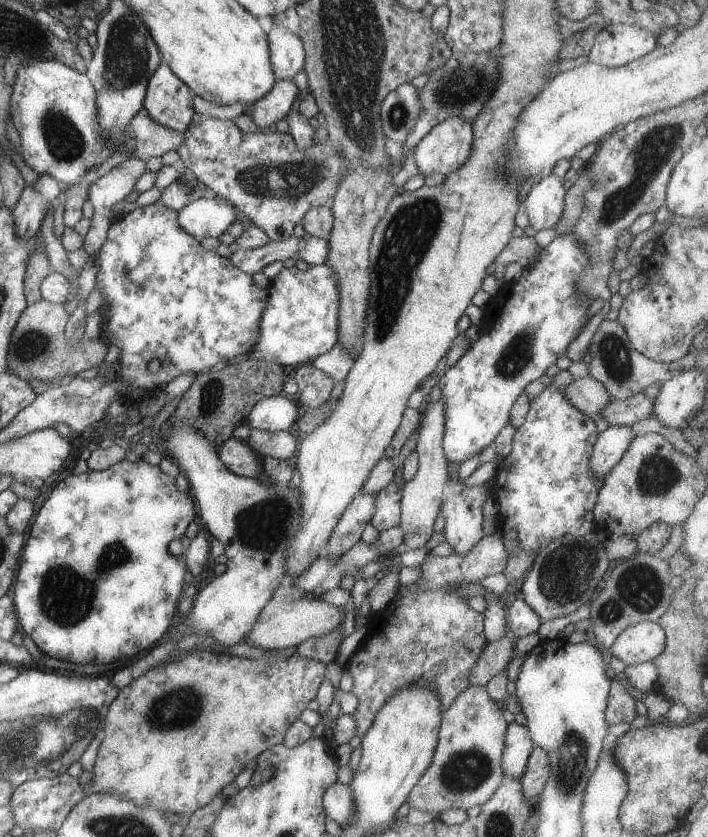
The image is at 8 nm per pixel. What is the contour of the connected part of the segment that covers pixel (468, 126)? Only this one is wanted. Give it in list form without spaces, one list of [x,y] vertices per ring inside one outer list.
[[[450,117],[432,128],[416,145],[415,160],[421,176],[440,172],[448,176],[470,156],[473,124],[462,117]]]

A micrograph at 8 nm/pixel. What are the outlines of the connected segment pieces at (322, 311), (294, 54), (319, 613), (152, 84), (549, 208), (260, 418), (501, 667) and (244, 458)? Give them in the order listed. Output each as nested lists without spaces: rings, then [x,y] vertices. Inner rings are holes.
[[[325,264],[301,271],[282,269],[267,287],[267,305],[261,314],[259,335],[248,356],[282,368],[311,362],[338,343],[339,292],[333,270]]]
[[[286,15],[273,16],[272,28],[267,33],[270,62],[276,81],[293,79],[305,68],[305,50],[300,37],[290,31],[284,23]]]
[[[272,599],[268,601],[262,612],[259,612],[254,628],[251,629],[244,641],[248,640],[256,646],[264,648],[268,653],[277,654],[285,648],[294,648],[294,646],[301,645],[305,640],[317,639],[325,634],[334,632],[335,629],[338,629],[344,623],[345,616],[344,607],[332,605],[320,599],[289,599],[285,601]]]
[[[159,66],[150,77],[144,110],[162,126],[185,132],[194,116],[192,92],[169,66]]]
[[[548,174],[541,178],[538,184],[535,184],[530,192],[527,192],[526,200],[522,210],[527,212],[529,221],[536,230],[549,229],[552,226],[557,226],[562,218],[565,209],[565,194],[566,188],[562,185],[563,179],[558,178],[554,174]]]
[[[283,393],[259,400],[247,414],[245,423],[261,431],[288,431],[299,416],[300,408]]]
[[[504,635],[496,642],[489,642],[469,674],[471,685],[486,686],[492,677],[504,675],[515,656],[514,639]]]
[[[232,436],[217,451],[226,468],[238,476],[255,479],[265,472],[261,456],[242,439]]]

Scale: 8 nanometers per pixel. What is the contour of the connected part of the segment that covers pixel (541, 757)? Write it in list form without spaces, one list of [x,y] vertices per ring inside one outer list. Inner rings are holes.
[[[535,746],[532,749],[525,773],[519,778],[527,799],[538,796],[543,791],[550,774],[550,763],[549,756],[542,747]]]

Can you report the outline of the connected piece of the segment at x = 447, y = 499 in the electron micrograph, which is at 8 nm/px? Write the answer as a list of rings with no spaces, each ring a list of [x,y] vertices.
[[[449,476],[449,481],[444,489],[441,511],[446,518],[445,529],[443,530],[445,542],[452,548],[453,553],[463,556],[464,553],[470,552],[484,536],[482,522],[484,522],[485,516],[483,515],[482,505],[489,496],[487,484],[464,488],[462,480],[454,481]]]

